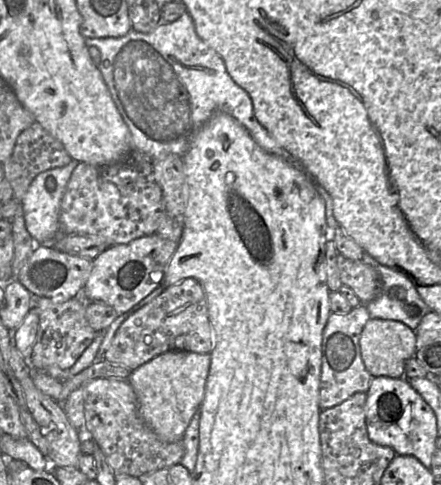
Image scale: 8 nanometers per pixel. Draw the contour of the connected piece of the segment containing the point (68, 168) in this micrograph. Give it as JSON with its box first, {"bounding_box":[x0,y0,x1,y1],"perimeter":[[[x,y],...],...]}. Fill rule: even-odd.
{"bounding_box":[23,161,80,246],"perimeter":[[[72,161],[63,167],[53,168],[38,174],[31,182],[23,200],[23,216],[27,231],[33,237],[37,245],[51,246],[60,237],[59,214],[61,200],[64,196],[69,179],[80,162]]]}

